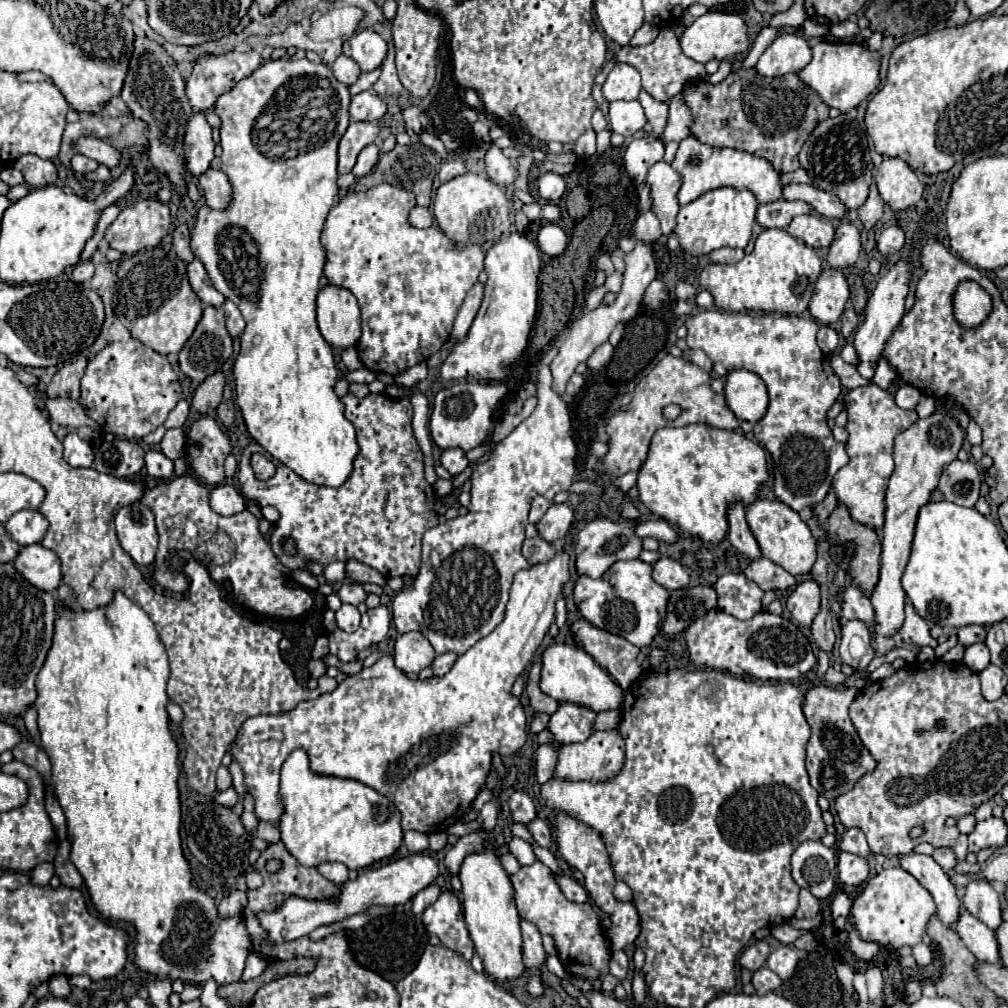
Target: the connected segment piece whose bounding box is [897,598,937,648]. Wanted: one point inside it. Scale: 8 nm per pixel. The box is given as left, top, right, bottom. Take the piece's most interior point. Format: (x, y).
(915, 631)

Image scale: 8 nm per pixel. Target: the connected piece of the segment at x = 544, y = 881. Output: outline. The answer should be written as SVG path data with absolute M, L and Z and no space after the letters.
M535 860L535 864L531 866L521 866L521 870L511 876L511 882L517 894L520 917L533 922L541 934L549 934L555 940L557 956L563 962L567 974L575 978L585 978L591 982L591 986L597 992L603 992L601 978L609 974L611 950L609 950L609 940L599 926L599 916L595 908L591 904L569 902L563 896L553 872L539 860Z

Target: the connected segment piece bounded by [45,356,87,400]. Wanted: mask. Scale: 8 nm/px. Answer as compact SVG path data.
M79 356L77 360L65 364L61 370L57 370L57 374L53 376L53 380L47 386L45 394L49 398L63 396L63 398L79 400L79 380L81 380L81 376L85 372L85 366L87 366L87 358L85 356Z

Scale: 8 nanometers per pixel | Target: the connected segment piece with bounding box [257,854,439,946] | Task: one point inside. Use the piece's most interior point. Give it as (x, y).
(397, 882)

